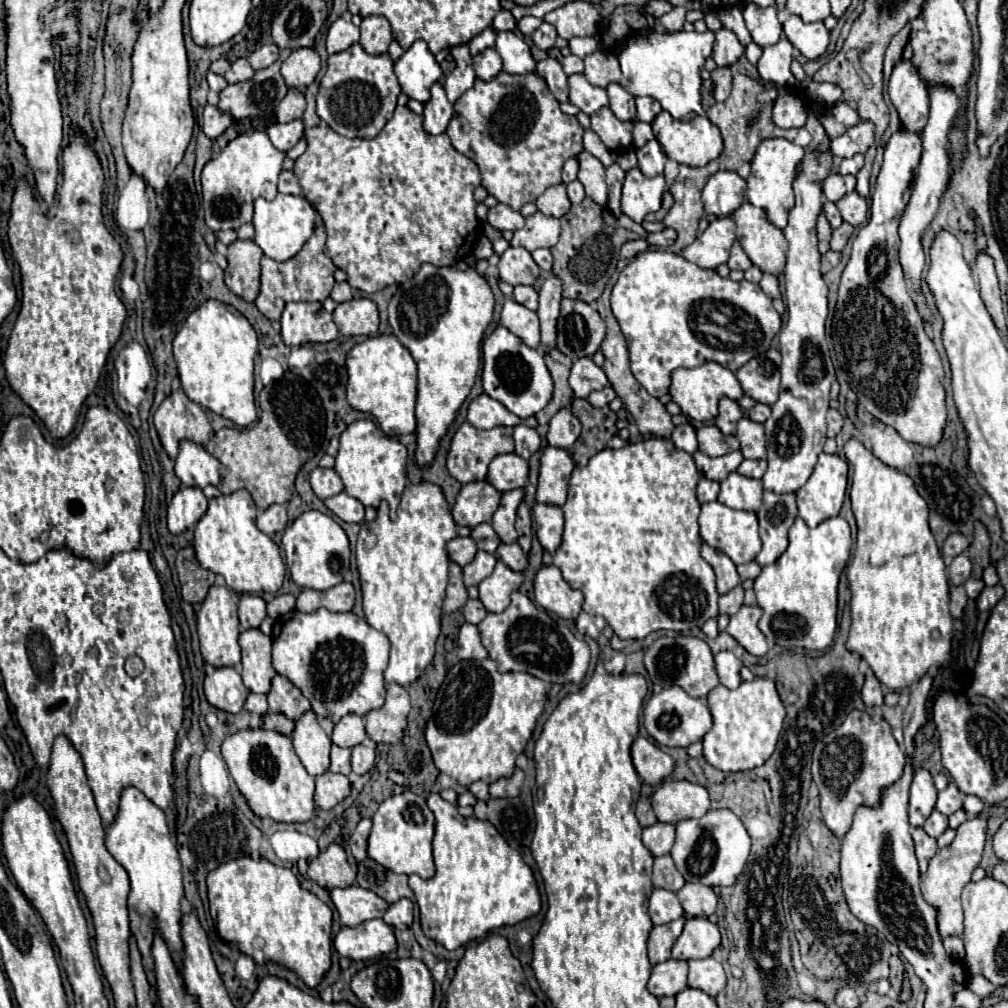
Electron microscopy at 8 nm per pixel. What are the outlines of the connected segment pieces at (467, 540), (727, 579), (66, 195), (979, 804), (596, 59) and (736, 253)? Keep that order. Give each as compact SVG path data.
M455 537L455 539L451 539L447 543L445 549L447 549L449 559L455 561L455 563L459 563L461 567L467 565L469 561L473 561L473 557L477 553L477 547L475 547L475 543L473 543L471 537Z
M703 543L701 557L713 567L713 571L717 575L717 591L719 593L727 593L729 589L733 589L735 585L741 583L735 563L725 553L721 553L719 549L713 549L711 545Z
M71 137L69 147L63 149L63 185L59 191L59 207L49 217L37 205L31 189L21 181L13 195L9 219L9 243L13 257L21 267L23 299L21 311L9 337L5 353L5 373L15 395L19 395L45 423L53 439L63 439L73 433L79 411L85 399L97 387L101 369L111 347L121 337L125 321L125 305L117 295L117 275L123 261L121 245L103 225L101 215L103 197L103 169L83 137Z
M967 795L965 797L965 803L963 803L963 809L969 813L969 815L979 815L983 811L985 803L977 797L977 795Z
M597 49L593 51L591 55L585 57L585 77L591 85L597 85L597 87L607 87L609 83L619 83L619 85L627 85L625 77L621 75L621 69L619 69L619 61L617 61L617 55L613 51L603 51L603 49Z
M739 241L733 243L733 247L731 247L731 257L729 257L727 265L729 265L729 269L741 269L741 271L745 271L745 269L751 267L751 259L749 259L747 253L741 249L741 243L739 243Z

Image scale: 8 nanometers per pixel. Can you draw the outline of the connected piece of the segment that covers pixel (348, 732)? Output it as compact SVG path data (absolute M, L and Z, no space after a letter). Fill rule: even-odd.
M345 715L333 729L333 743L337 747L353 749L355 745L363 743L367 739L365 723L359 715Z

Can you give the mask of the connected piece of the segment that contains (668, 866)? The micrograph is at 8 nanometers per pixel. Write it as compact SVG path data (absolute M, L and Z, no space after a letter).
M671 855L655 857L653 863L653 887L663 887L669 891L679 891L683 887L683 877L677 871Z

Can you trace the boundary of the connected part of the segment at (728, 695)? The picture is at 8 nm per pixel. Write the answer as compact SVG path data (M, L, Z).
M755 677L753 681L743 681L733 691L723 685L717 685L713 691L709 691L709 711L713 715L713 727L703 737L703 757L707 759L707 763L711 763L713 767L717 767L721 771L747 771L747 769L761 767L771 757L785 719L785 707L781 703L775 683L771 679Z

